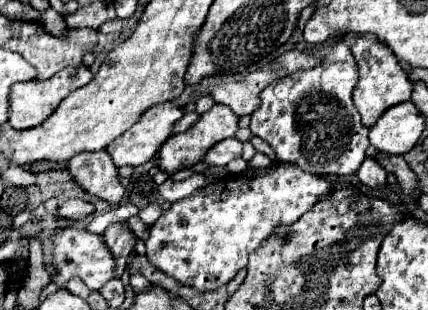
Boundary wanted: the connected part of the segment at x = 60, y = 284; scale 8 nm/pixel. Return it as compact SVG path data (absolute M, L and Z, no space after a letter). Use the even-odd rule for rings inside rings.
M64 228L56 234L54 238L54 266L58 274L52 278L52 290L56 288L66 288L66 282L70 278L80 278L90 290L100 290L108 280L116 278L114 268L116 262L104 242L104 236L86 232L86 230L76 230L76 228Z

